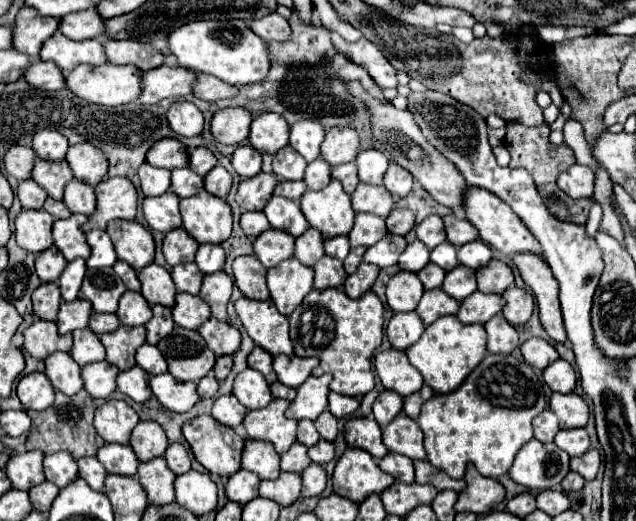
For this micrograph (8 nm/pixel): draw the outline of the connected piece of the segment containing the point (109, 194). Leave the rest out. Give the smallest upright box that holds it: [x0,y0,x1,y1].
[81,178,137,232]

